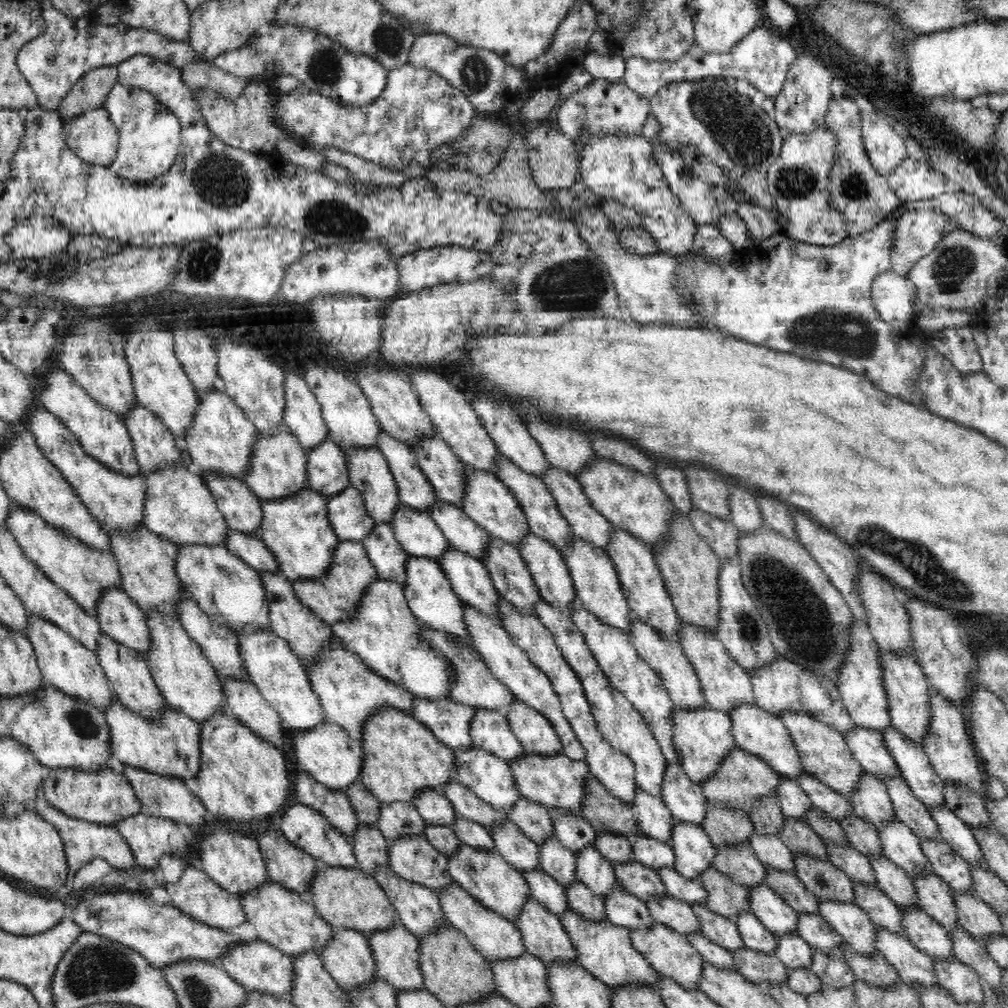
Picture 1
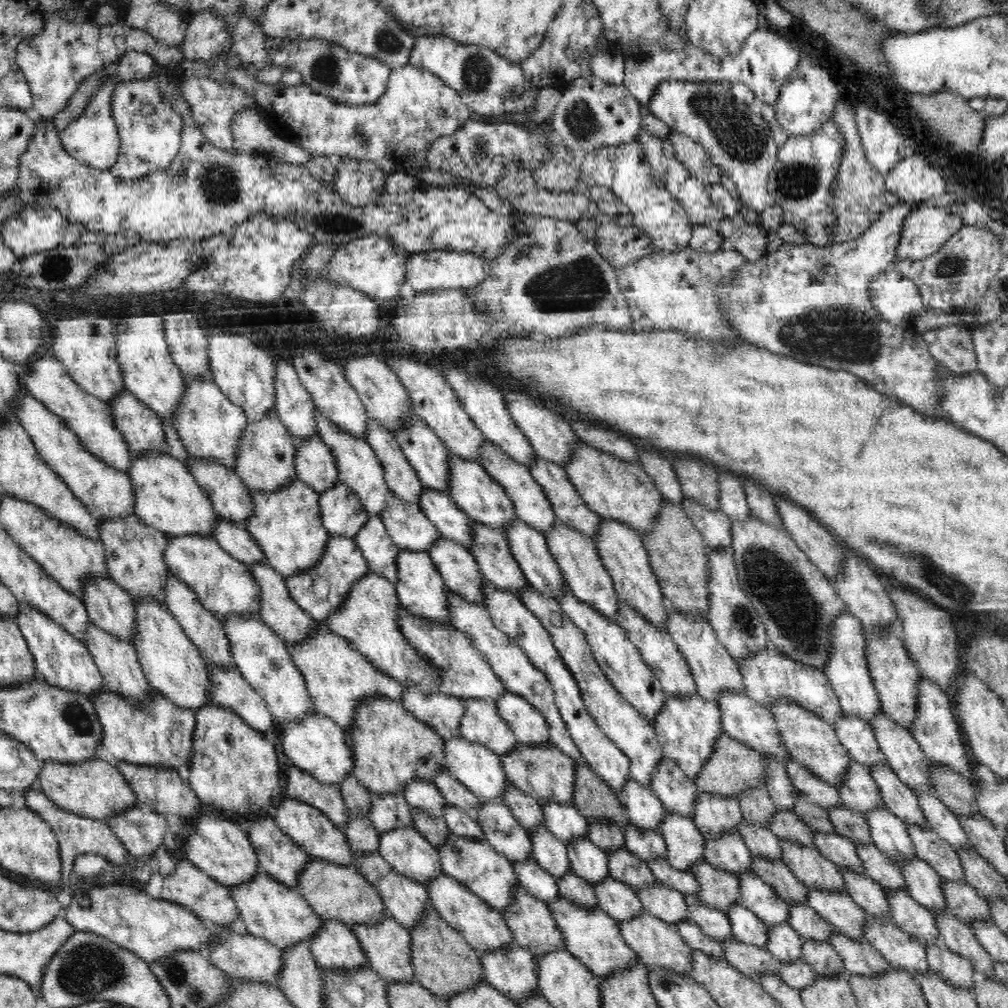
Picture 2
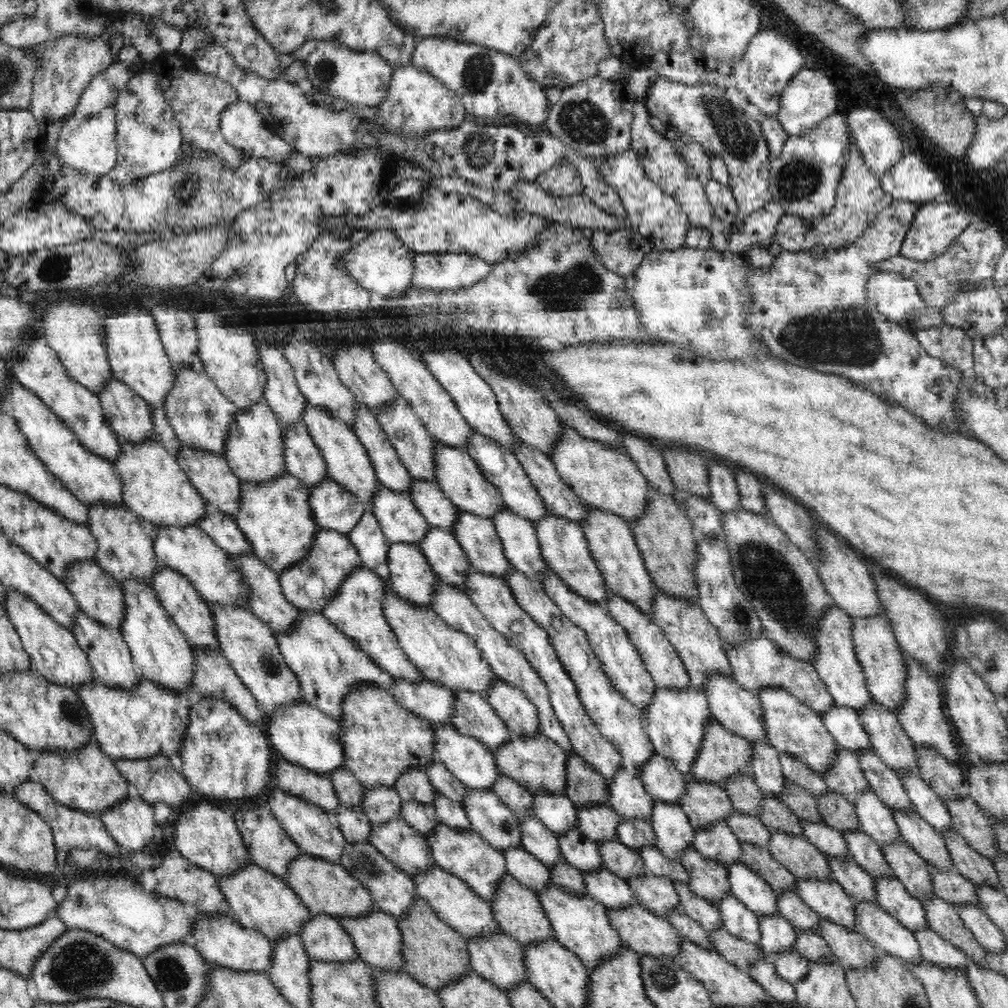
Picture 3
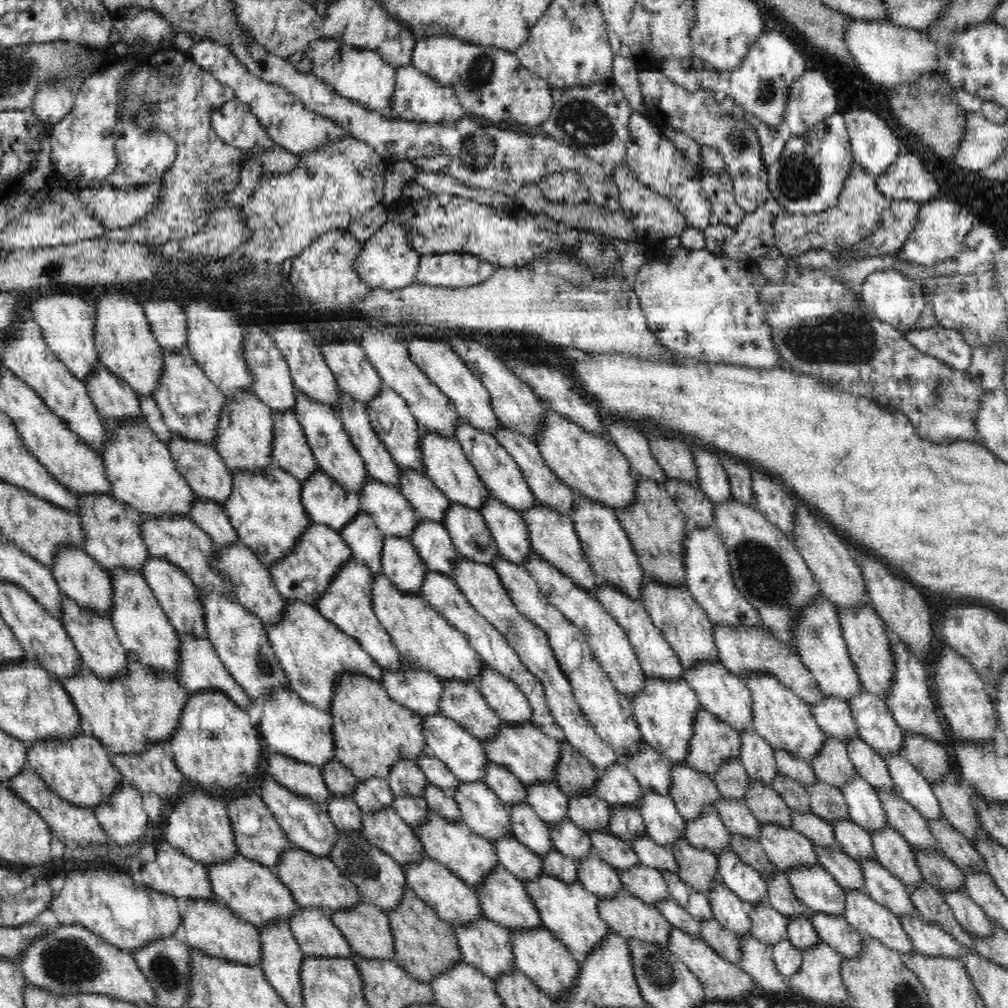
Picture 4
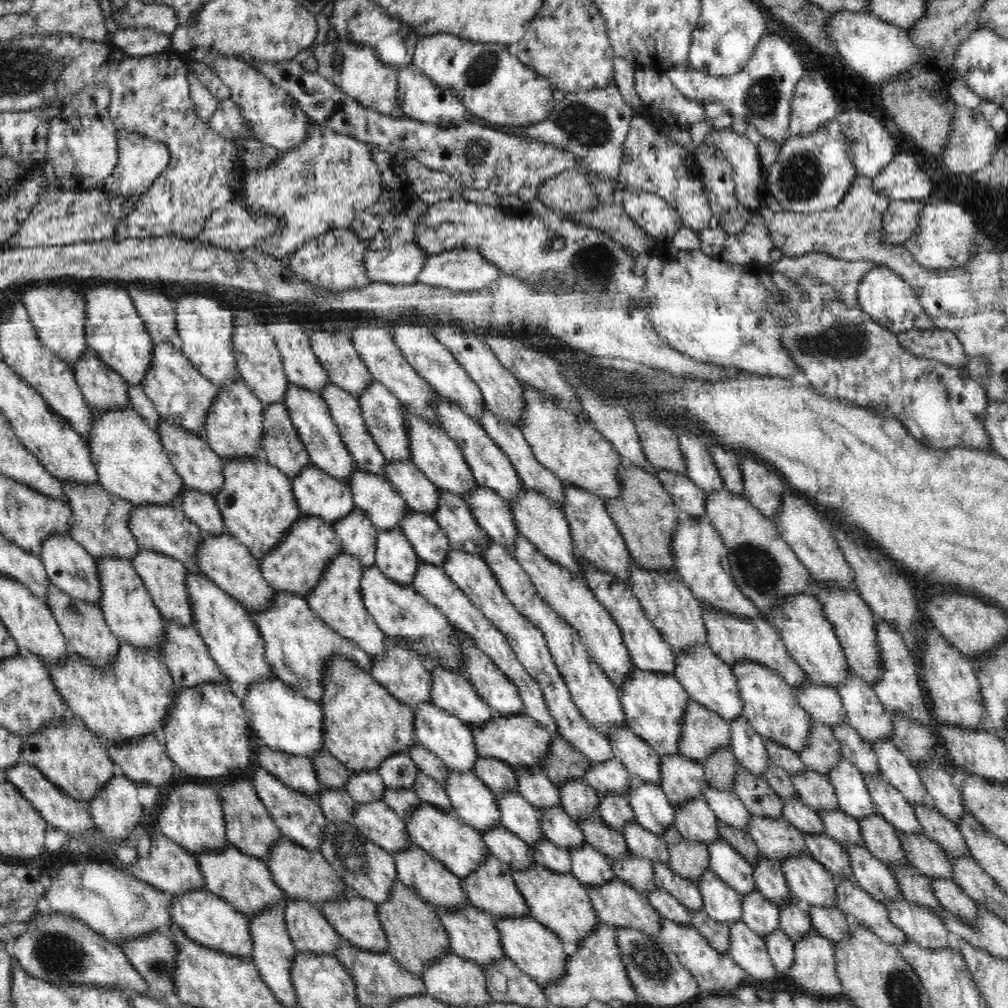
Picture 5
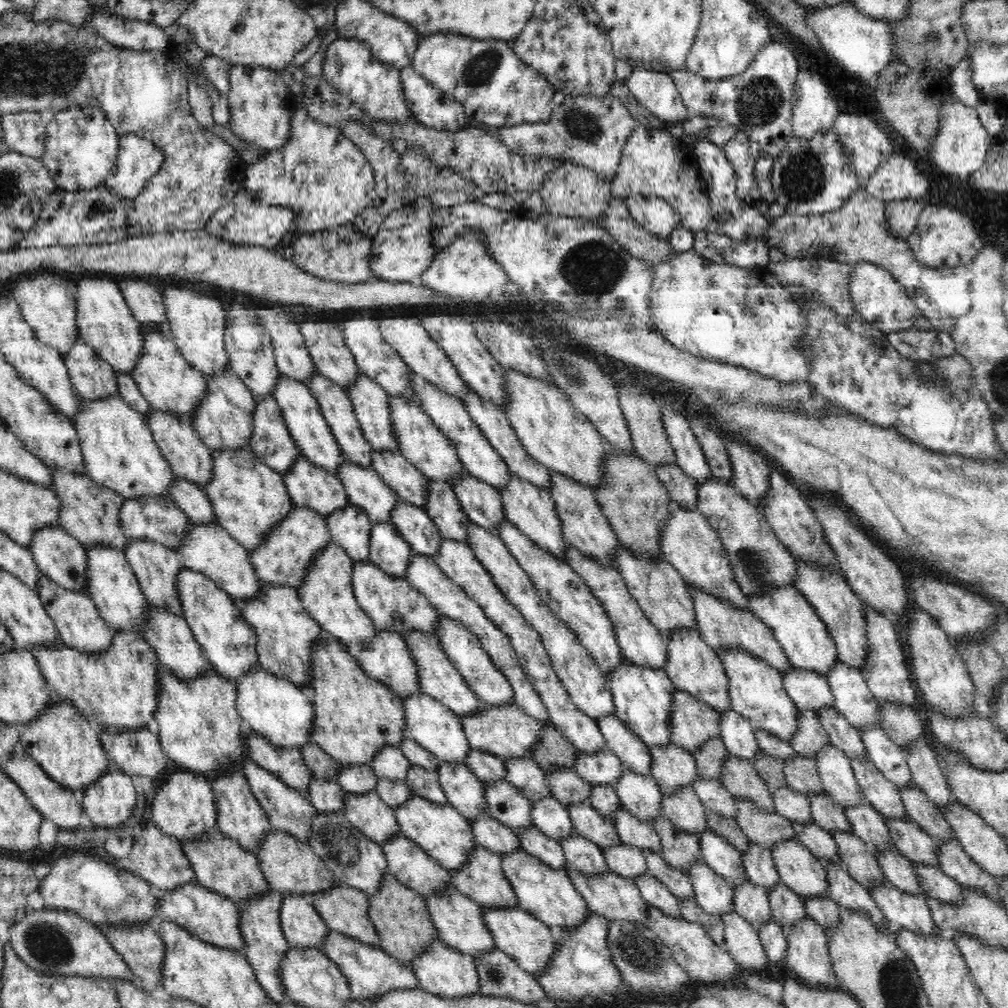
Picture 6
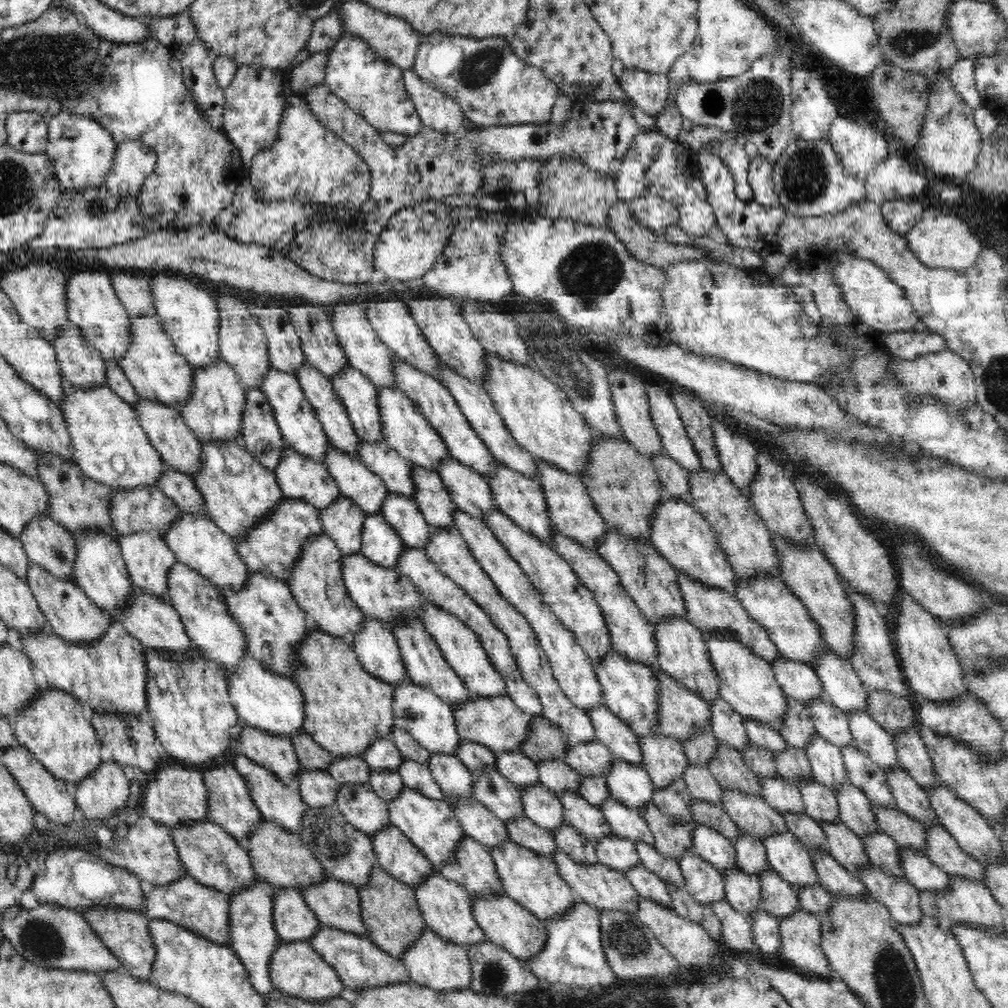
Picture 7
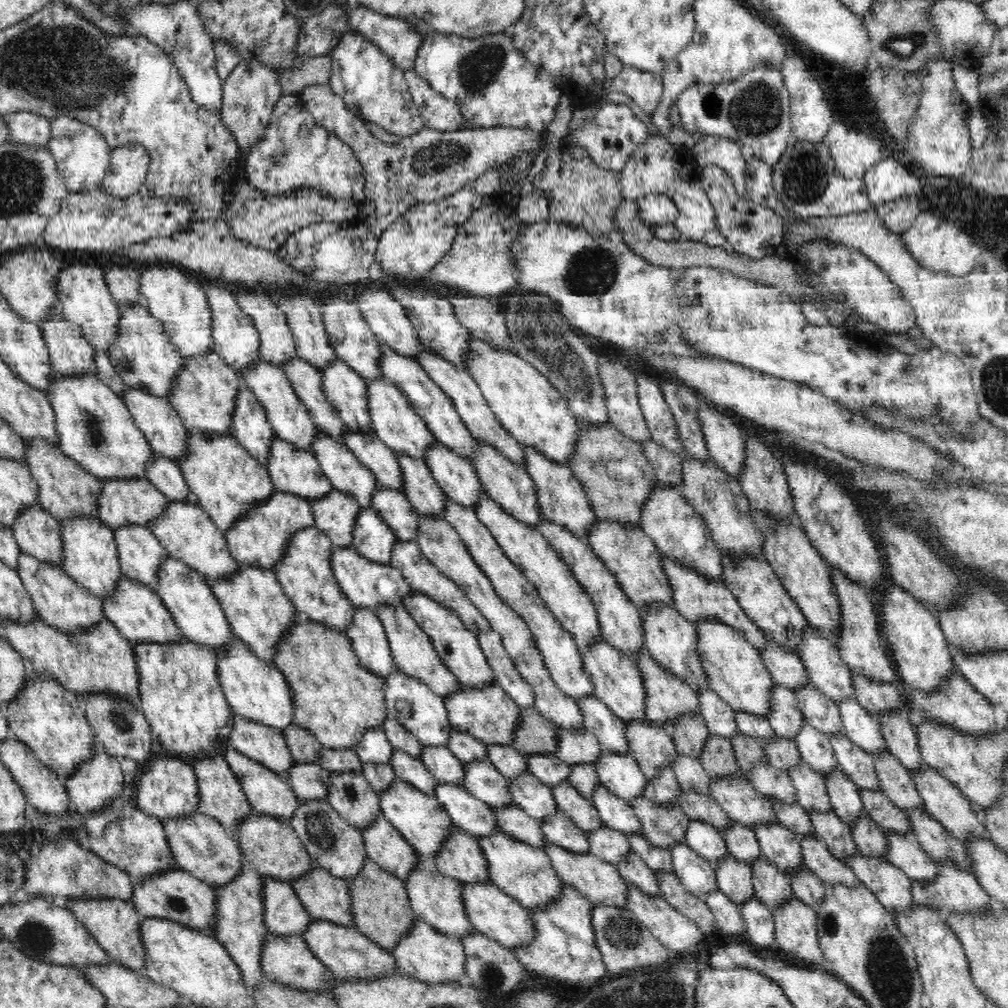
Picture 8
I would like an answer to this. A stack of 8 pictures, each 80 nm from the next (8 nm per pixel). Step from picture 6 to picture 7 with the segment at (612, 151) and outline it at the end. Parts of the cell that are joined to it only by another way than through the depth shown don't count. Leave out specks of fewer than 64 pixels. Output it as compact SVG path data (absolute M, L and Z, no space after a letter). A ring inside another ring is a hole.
M322 82L319 85L313 85L311 89L307 89L304 92L303 99L307 102L310 107L310 110L318 117L320 124L325 126L328 130L331 130L335 133L336 136L339 136L346 144L352 146L352 148L359 153L359 155L364 159L364 162L368 165L369 173L371 174L371 185L370 185L370 197L376 200L376 206L371 213L359 213L358 220L371 234L376 236L380 235L380 232L386 228L387 223L390 221L390 218L394 217L394 214L398 214L402 208L406 208L406 206L410 206L412 203L418 201L422 202L424 200L433 200L434 202L438 202L444 196L452 196L452 194L476 194L478 190L481 188L482 185L482 168L484 168L484 162L486 160L515 160L521 159L524 157L532 157L536 159L547 159L551 157L552 154L564 154L566 157L578 157L582 162L586 163L588 167L590 167L594 172L598 172L600 175L616 175L618 172L618 168L620 168L620 162L622 162L622 158L626 156L626 152L628 152L628 148L630 148L630 144L632 144L632 140L642 132L646 126L644 124L639 123L634 118L634 114L630 111L630 107L628 104L624 104L622 101L616 100L604 100L602 102L576 102L576 104L572 103L569 119L565 122L565 125L561 129L557 129L552 125L550 122L544 125L538 124L526 124L526 125L518 125L518 126L491 126L491 127L481 127L479 130L476 128L469 128L458 132L457 134L450 134L450 133L441 133L436 130L432 130L432 128L427 126L422 126L418 131L418 134L414 136L407 137L405 142L401 146L393 147L388 145L381 137L380 132L378 129L374 128L364 117L359 115L357 112L354 112L347 104L346 101L338 98L335 94L332 94L330 91L330 87L325 83Z

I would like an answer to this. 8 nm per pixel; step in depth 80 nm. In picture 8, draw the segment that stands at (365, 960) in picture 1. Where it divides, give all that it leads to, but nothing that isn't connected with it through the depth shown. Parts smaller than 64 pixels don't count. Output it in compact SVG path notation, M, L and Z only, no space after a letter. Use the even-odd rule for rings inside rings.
M263 877L263 926L280 936L300 935L311 923L311 916L288 881Z

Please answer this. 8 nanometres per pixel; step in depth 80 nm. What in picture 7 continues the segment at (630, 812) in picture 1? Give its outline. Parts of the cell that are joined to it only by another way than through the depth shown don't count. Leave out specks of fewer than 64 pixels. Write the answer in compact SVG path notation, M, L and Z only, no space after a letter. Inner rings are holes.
M543 715L533 716L530 734L520 746L520 752L534 762L548 759L564 759L572 741L550 723Z

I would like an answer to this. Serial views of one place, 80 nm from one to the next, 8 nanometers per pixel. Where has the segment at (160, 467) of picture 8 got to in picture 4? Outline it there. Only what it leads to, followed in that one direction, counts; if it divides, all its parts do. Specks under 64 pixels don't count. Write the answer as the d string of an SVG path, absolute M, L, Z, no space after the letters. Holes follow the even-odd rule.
M196 496L196 502L189 512L192 520L220 547L239 540L236 530L224 509L214 501Z

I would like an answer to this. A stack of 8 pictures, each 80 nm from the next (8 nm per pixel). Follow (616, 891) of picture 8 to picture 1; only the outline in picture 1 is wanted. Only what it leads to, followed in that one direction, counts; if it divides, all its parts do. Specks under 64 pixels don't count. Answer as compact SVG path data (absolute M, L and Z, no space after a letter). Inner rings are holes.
M658 921L649 927L629 930L632 946L644 956L650 966L660 975L673 978L685 990L700 990L702 955L688 942L687 936L677 933Z

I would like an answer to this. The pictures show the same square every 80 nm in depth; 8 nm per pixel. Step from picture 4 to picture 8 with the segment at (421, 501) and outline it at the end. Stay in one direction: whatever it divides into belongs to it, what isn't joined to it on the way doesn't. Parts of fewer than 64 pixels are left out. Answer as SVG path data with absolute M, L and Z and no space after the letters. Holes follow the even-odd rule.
M346 429L343 432L343 443L364 467L372 471L378 484L403 490L402 471L396 452L378 438L374 429L368 432Z

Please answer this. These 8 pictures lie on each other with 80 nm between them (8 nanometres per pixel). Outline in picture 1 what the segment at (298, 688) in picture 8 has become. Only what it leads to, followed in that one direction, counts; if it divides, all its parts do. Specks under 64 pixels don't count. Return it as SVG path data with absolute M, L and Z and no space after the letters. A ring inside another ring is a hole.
M380 708L376 710L368 722L362 726L364 738L362 738L363 761L360 780L365 787L381 802L410 801L417 795L420 789L442 790L442 786L456 780L455 751L444 745L436 736L412 715L398 708Z

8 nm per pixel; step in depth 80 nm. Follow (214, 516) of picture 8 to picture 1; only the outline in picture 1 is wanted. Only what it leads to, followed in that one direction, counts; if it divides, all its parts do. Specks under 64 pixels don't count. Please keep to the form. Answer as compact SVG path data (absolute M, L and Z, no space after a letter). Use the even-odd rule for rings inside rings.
M309 487L280 500L262 500L260 526L255 535L265 542L279 570L291 581L321 577L331 565L333 550L340 541L327 519L328 500Z

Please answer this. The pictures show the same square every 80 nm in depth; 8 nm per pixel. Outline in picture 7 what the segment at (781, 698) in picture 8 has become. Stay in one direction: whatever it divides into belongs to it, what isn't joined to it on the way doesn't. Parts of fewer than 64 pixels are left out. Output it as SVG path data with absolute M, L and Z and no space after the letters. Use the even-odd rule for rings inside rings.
M786 694L785 697L788 700L788 710L779 734L789 746L806 750L810 746L810 740L818 734L818 731L810 719L810 713L805 704Z

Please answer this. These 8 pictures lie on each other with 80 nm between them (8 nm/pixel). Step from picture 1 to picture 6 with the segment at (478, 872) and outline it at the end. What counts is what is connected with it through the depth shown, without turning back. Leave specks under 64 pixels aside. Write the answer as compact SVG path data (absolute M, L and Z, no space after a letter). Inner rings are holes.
M413 794L394 808L394 812L401 828L400 832L448 871L464 865L474 846L478 846L468 820L450 803L440 804Z

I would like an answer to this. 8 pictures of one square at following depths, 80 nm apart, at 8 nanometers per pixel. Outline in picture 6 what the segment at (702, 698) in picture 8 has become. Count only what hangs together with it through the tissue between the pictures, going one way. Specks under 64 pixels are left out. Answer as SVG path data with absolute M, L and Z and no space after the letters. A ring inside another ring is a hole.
M734 710L720 714L720 735L728 753L751 762L762 750L756 741L753 726Z

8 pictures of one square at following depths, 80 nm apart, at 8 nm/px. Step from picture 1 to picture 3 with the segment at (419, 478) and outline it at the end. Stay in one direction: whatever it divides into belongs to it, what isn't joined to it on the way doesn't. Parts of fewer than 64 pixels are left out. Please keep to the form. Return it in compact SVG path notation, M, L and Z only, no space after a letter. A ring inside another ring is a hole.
M358 401L355 402L355 413L353 425L350 427L367 450L379 484L407 494L412 476L400 462L396 449L380 428L377 418L366 405Z

